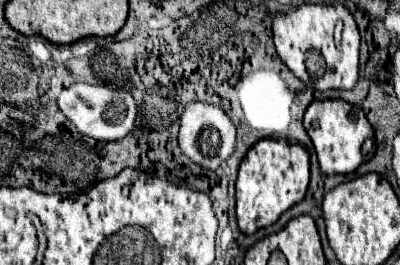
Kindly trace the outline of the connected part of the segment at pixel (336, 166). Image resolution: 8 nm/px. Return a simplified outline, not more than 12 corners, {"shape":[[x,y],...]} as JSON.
{"shape":[[312,101],[304,127],[326,175],[352,173],[374,155],[358,105]]}

